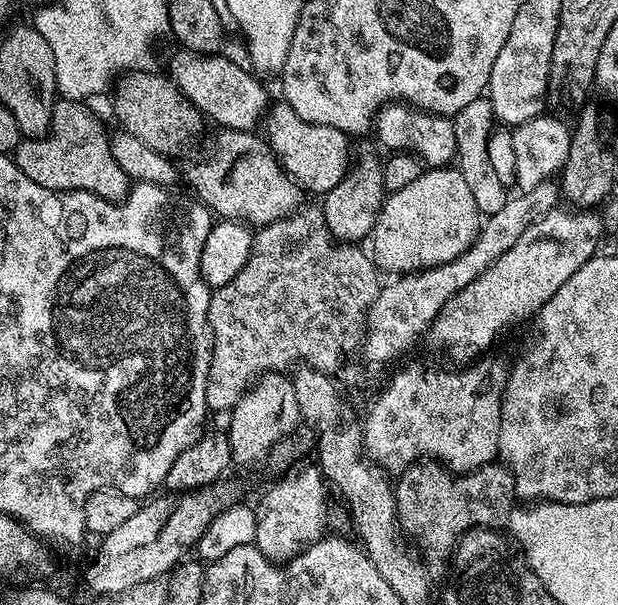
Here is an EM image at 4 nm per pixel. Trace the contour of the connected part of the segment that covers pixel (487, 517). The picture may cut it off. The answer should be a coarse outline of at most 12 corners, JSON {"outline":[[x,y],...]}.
{"outline":[[423,458],[393,485],[397,523],[427,565],[516,507],[501,462],[455,474]]}

